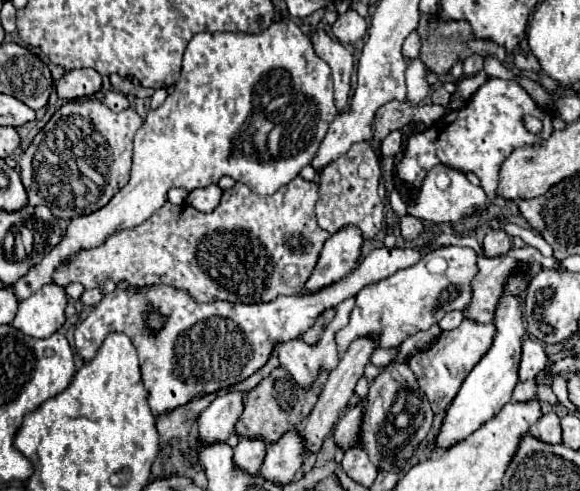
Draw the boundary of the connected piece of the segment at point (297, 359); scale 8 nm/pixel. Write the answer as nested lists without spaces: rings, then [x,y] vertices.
[[[347,298],[345,302],[341,302],[335,308],[337,314],[331,320],[331,324],[325,328],[319,344],[309,346],[301,338],[293,338],[289,342],[275,344],[273,352],[277,354],[281,366],[285,366],[293,374],[297,384],[311,386],[313,380],[317,378],[321,366],[325,366],[327,370],[333,370],[337,366],[339,352],[337,352],[337,344],[335,344],[335,334],[347,326],[353,304],[355,304],[355,300]]]

